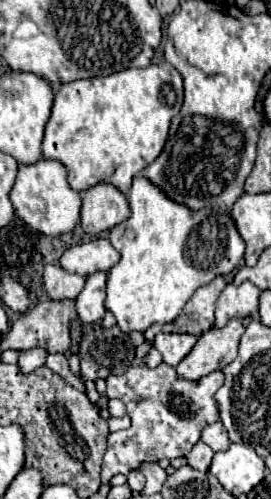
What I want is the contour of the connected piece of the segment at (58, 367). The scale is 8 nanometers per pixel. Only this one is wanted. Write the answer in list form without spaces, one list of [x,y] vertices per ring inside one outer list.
[[[53,353],[53,355],[47,355],[47,363],[45,363],[53,373],[57,373],[57,375],[61,375],[67,383],[71,383],[75,389],[79,389],[79,391],[85,391],[85,383],[81,381],[81,377],[77,377],[77,375],[73,375],[71,371],[69,371],[69,363],[67,363],[67,359],[65,359],[65,355],[61,355],[61,353]]]

